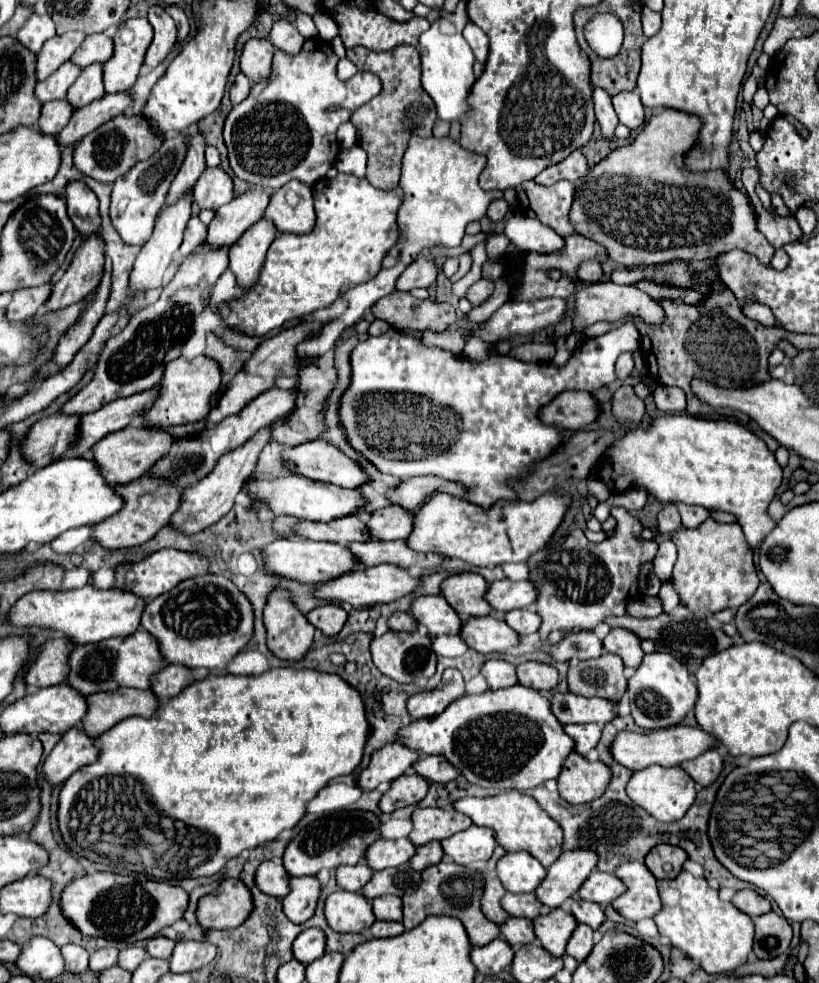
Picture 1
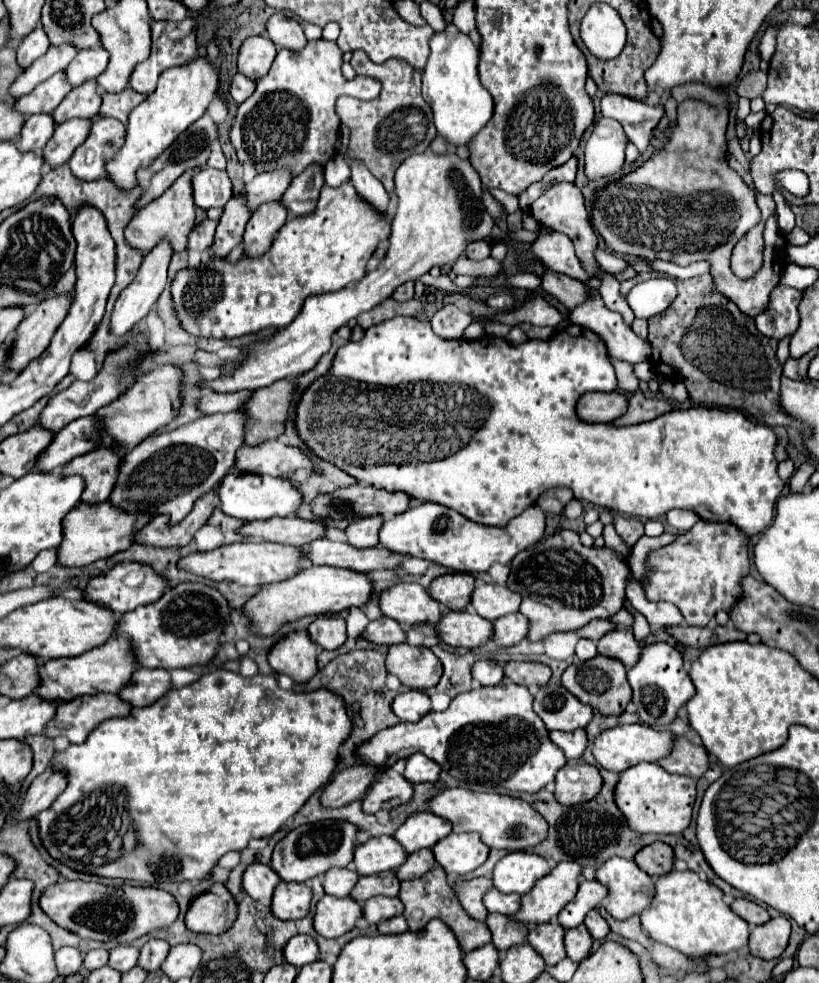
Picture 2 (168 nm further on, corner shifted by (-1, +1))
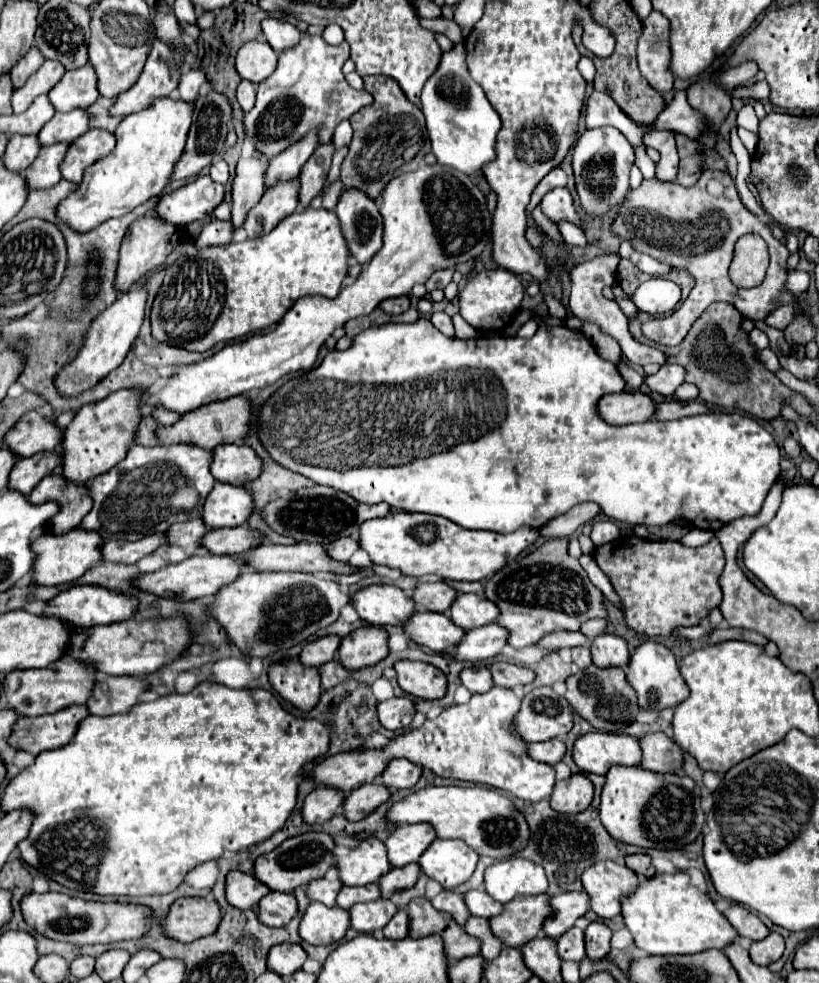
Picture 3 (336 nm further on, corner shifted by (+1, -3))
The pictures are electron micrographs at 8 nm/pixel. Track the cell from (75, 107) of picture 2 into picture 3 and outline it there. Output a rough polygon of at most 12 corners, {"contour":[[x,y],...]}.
{"contour":[[86,108],[56,112],[38,134],[42,146],[88,132]]}

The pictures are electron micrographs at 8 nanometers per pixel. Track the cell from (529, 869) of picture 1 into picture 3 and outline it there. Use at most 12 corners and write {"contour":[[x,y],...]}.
{"contour":[[526,858],[492,864],[486,892],[506,904],[542,894],[546,874]]}

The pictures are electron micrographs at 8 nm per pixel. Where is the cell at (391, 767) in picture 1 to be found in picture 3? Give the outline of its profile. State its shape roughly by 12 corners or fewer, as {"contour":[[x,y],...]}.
{"contour":[[318,786],[304,800],[304,822],[330,820],[346,792]]}

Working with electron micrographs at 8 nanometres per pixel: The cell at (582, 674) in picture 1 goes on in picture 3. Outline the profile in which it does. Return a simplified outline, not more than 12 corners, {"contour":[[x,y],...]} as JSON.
{"contour":[[592,664],[566,678],[566,700],[600,732],[638,712],[622,668]]}

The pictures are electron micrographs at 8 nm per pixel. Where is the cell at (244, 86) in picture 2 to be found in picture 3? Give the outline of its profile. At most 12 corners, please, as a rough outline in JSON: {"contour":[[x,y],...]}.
{"contour":[[242,80],[236,98],[242,110],[256,100],[256,84]]}

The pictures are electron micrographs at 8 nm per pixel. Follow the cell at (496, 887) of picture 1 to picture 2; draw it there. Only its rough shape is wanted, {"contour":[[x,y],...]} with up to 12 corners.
{"contour":[[472,878],[454,884],[466,914],[482,922],[488,910],[482,896],[492,880]]}

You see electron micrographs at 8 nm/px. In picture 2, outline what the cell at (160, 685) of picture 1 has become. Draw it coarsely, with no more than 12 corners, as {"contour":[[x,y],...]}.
{"contour":[[136,668],[118,692],[142,708],[172,690],[170,672]]}

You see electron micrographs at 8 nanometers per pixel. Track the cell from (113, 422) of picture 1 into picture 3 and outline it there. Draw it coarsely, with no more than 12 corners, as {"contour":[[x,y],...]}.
{"contour":[[62,452],[18,460],[10,472],[10,490],[32,488],[62,468]]}

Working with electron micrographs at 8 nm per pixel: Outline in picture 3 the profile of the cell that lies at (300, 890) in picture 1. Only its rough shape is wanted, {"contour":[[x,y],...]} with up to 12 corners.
{"contour":[[270,892],[258,902],[266,926],[286,926],[298,912],[292,892]]}

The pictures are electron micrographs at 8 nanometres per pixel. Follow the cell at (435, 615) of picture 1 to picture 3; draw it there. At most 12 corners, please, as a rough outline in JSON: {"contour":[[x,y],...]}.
{"contour":[[392,584],[354,596],[358,616],[374,626],[400,626],[414,600]]}

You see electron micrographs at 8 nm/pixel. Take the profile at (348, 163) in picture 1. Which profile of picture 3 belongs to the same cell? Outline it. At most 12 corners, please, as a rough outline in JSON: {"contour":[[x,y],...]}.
{"contour":[[356,188],[336,214],[350,254],[362,264],[382,248],[378,204]]}

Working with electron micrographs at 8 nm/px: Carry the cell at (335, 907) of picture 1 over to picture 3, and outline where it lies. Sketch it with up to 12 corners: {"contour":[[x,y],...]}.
{"contour":[[312,902],[300,936],[318,946],[338,942],[350,912]]}

